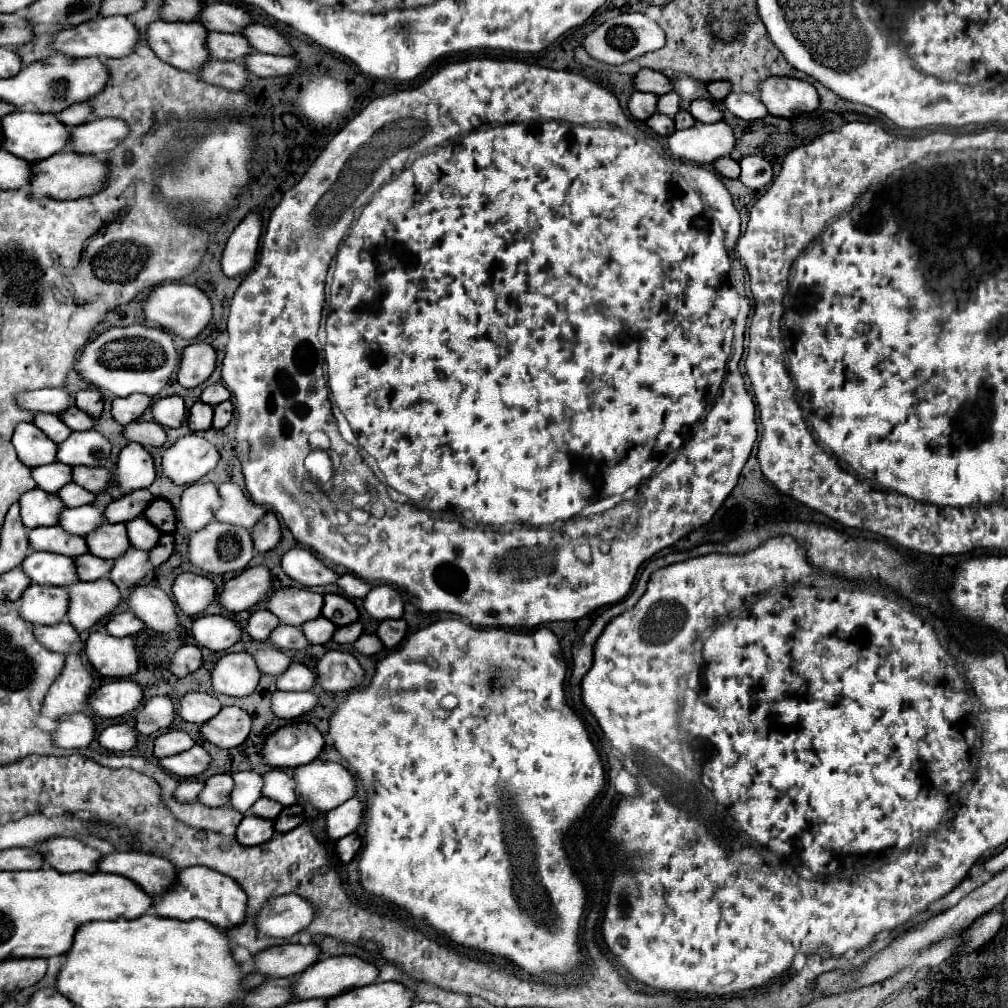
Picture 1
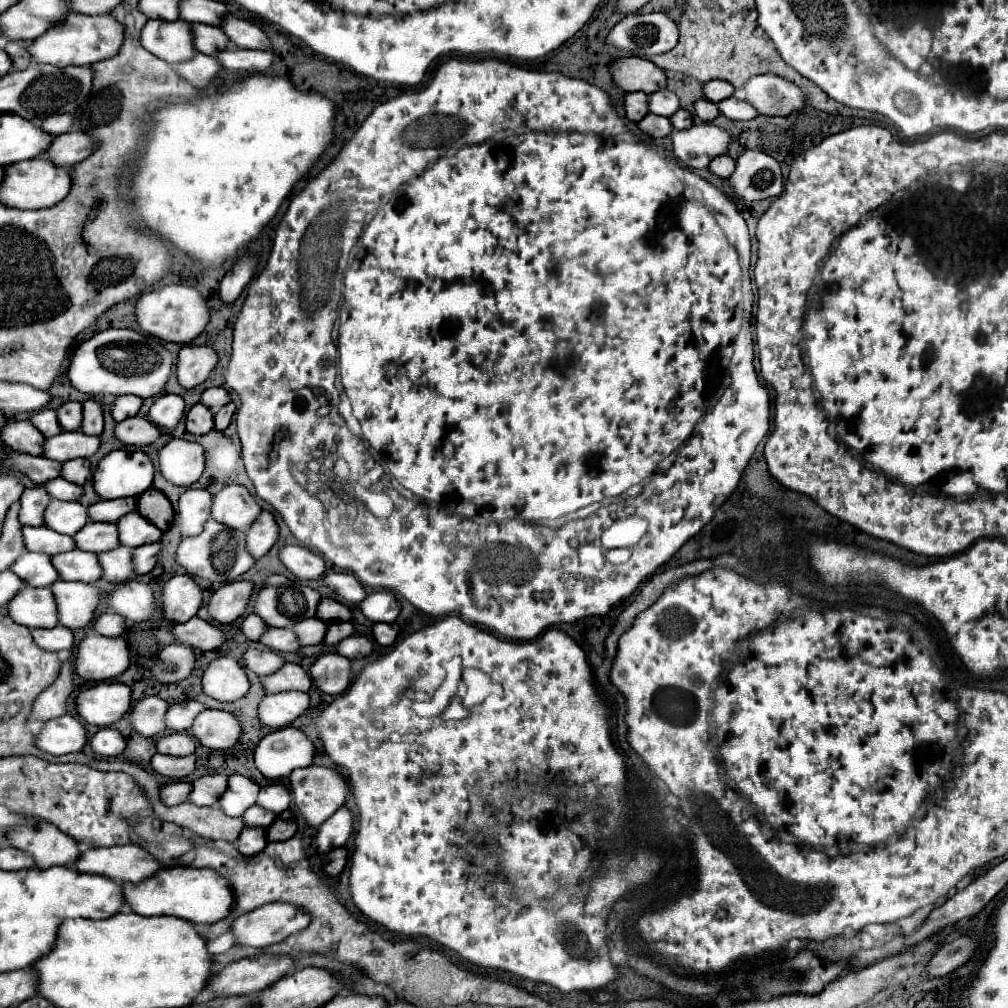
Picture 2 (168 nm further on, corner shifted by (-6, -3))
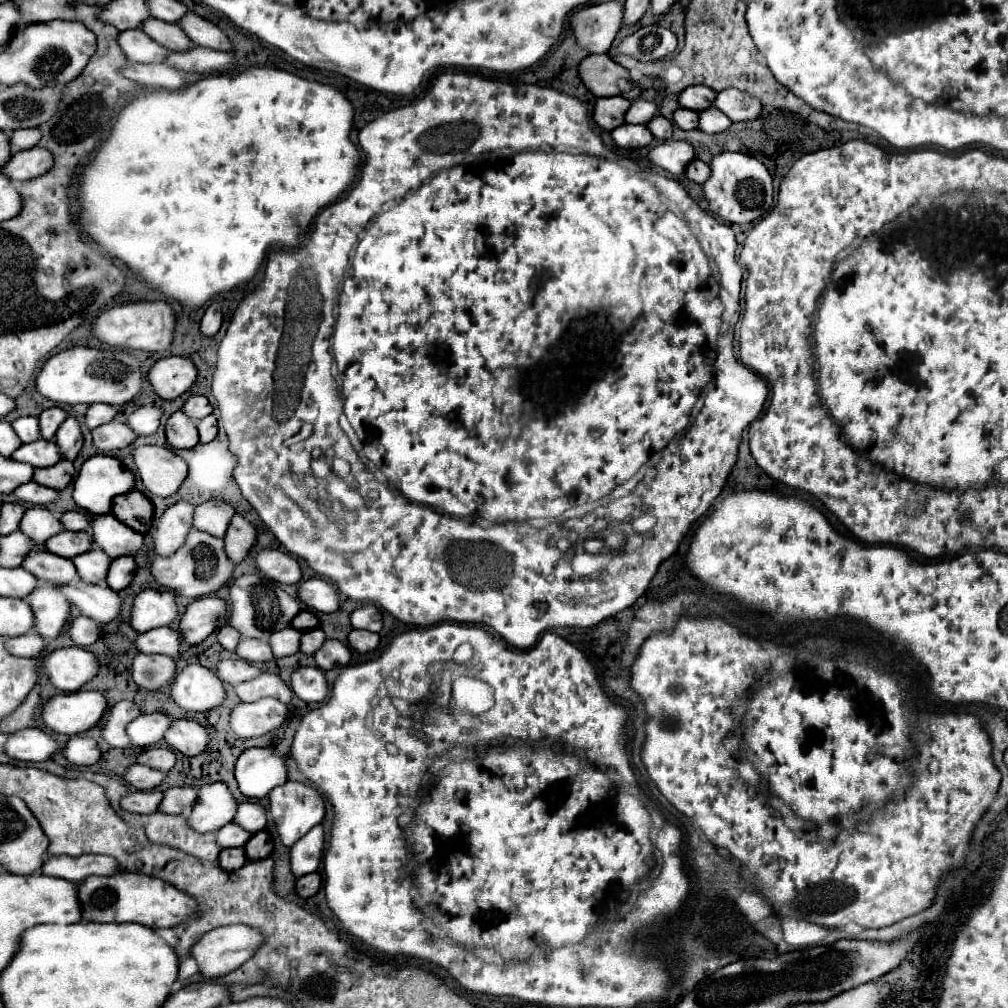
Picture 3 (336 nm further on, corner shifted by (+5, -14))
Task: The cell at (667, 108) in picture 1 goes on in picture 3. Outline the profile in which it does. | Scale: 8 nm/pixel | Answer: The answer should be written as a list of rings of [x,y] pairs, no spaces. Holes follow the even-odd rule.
[[[637,98],[631,102],[631,108],[625,114],[625,122],[627,124],[641,124],[641,122],[651,122],[651,118],[655,118],[659,114],[657,104],[647,102],[643,98]]]

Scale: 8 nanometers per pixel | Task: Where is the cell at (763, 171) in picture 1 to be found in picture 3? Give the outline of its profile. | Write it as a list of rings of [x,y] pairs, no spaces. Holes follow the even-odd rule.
[[[721,152],[711,160],[711,178],[703,184],[711,212],[731,224],[755,222],[773,206],[773,184],[767,168],[753,156],[741,152]]]

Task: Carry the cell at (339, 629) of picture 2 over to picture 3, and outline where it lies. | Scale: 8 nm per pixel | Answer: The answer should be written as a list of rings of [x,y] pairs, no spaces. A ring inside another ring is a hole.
[[[317,628],[317,630],[307,630],[307,632],[303,632],[301,648],[299,648],[299,650],[301,650],[303,654],[315,654],[315,650],[319,650],[325,640],[327,640],[327,636],[325,636],[325,632],[323,632],[321,628]]]

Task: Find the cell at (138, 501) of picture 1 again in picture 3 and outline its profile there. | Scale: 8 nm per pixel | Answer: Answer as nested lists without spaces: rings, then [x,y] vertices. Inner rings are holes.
[[[65,512],[61,516],[61,522],[63,522],[65,530],[73,530],[73,532],[89,530],[91,528],[91,516],[81,514],[81,512]]]

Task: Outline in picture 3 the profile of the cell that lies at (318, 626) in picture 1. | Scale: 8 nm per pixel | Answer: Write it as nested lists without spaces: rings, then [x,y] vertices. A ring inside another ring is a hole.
[[[285,628],[279,630],[277,634],[273,634],[269,638],[269,644],[273,648],[275,658],[285,658],[285,656],[293,656],[299,652],[301,646],[301,632],[295,628]]]

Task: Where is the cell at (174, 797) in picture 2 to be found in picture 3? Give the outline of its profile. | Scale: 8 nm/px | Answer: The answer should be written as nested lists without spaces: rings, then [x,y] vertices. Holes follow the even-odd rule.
[[[135,790],[121,800],[121,808],[133,814],[153,814],[159,810],[161,800],[163,800],[163,792],[159,790],[151,790],[151,792]]]

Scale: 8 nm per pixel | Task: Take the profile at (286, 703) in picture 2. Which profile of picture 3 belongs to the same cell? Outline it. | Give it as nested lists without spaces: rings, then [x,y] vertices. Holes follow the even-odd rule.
[[[265,698],[261,702],[235,706],[229,724],[239,738],[263,736],[283,724],[285,712],[287,712],[287,704],[275,698]]]

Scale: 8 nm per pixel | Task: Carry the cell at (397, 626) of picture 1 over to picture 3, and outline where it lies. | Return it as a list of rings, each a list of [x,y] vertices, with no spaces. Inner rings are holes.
[[[353,630],[349,634],[349,644],[359,652],[371,652],[379,646],[379,634],[373,634],[369,630]]]

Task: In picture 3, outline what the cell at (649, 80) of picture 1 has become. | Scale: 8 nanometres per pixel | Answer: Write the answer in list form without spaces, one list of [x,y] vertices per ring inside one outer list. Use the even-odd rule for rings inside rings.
[[[607,54],[587,56],[579,66],[579,74],[583,84],[597,98],[609,96],[623,96],[627,100],[641,98],[641,88],[631,80],[629,70],[613,62]]]

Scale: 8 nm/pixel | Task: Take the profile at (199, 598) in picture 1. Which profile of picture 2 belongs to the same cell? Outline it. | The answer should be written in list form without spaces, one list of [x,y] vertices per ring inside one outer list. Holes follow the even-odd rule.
[[[176,575],[162,587],[160,609],[164,619],[172,623],[184,623],[194,617],[202,605],[202,589],[190,575]]]

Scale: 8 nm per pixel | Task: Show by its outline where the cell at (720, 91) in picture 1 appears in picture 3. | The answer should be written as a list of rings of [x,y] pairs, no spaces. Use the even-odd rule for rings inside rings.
[[[691,86],[691,88],[685,88],[681,94],[679,94],[679,104],[683,108],[689,108],[689,110],[695,110],[695,112],[701,112],[709,106],[713,106],[713,100],[717,98],[717,92],[707,88],[707,86]]]

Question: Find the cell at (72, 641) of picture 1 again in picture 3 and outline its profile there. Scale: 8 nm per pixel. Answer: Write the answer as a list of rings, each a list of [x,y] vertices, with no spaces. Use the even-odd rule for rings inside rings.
[[[29,632],[23,636],[15,636],[15,638],[7,638],[5,646],[9,652],[13,652],[15,656],[23,656],[23,658],[37,658],[43,654],[45,650],[45,640],[37,634],[37,632]]]

